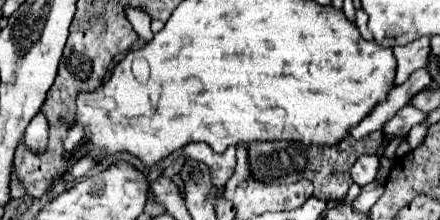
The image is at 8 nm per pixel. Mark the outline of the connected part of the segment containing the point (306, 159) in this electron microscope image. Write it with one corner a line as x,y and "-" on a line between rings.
372,132
362,140
354,140
352,136
348,136
346,140
342,140
342,144
334,146
334,148
314,148
314,146
304,146
298,142
258,142
258,144
248,144
248,164
250,164
250,172
254,172
254,180
262,180
266,184
292,184
298,182
302,178
308,178
314,184
314,196
320,200
334,200
334,202
342,202
346,198
348,188
352,186
352,178
350,178
350,168
352,164
362,156
362,154
374,154
378,150
378,146
382,144
382,132

